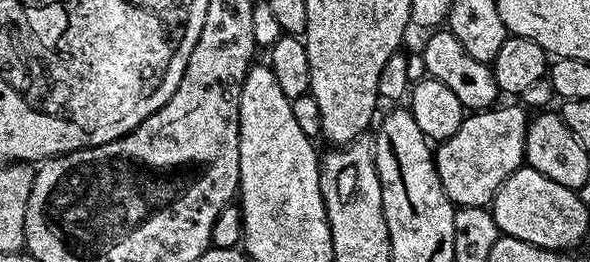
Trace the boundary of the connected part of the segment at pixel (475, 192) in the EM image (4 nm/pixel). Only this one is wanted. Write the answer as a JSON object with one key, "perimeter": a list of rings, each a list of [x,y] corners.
{"perimeter":[[[502,105],[468,112],[454,135],[438,142],[434,150],[441,187],[456,206],[490,206],[495,200],[495,192],[518,169],[524,168],[529,113],[519,105]]]}

